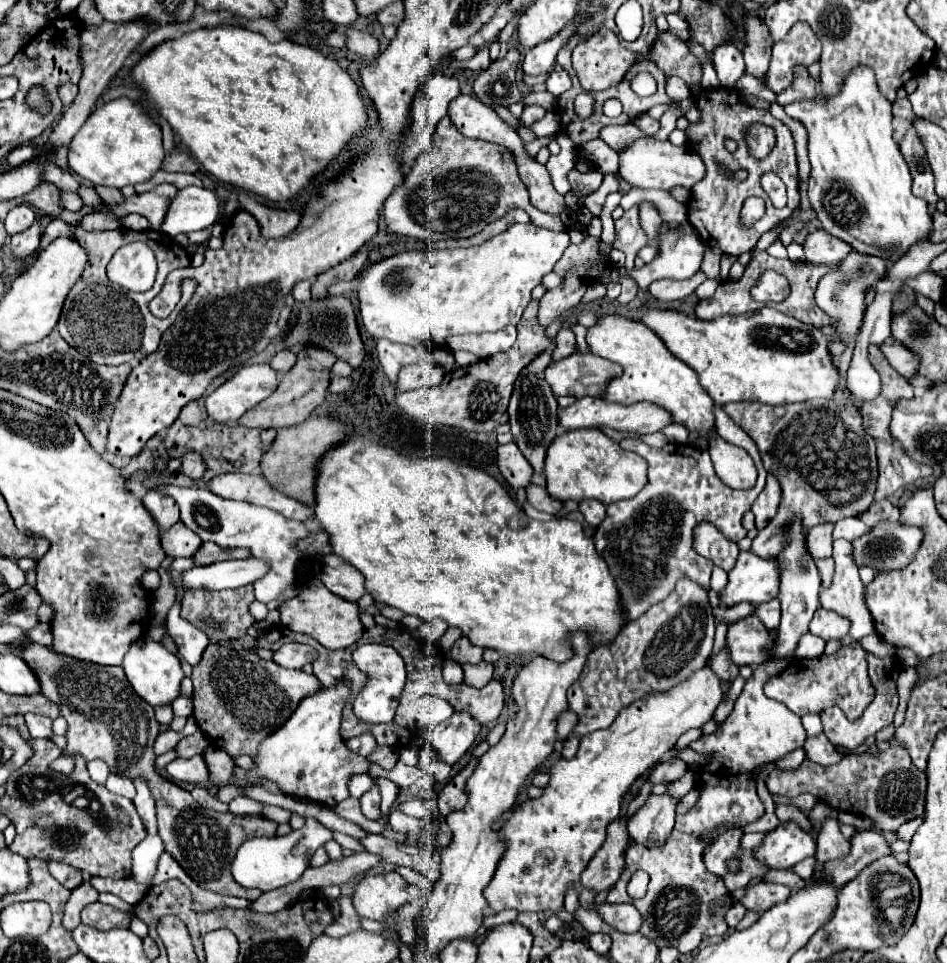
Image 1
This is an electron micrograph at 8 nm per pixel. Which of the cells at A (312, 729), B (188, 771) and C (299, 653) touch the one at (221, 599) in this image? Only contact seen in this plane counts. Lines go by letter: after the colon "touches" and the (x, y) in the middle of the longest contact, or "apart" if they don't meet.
A: apart
B: apart
C: apart

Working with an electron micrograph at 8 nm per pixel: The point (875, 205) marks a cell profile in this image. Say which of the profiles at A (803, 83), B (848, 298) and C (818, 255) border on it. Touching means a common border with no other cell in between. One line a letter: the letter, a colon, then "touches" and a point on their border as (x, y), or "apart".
A: touches (803, 99)
B: touches (873, 254)
C: touches (838, 237)

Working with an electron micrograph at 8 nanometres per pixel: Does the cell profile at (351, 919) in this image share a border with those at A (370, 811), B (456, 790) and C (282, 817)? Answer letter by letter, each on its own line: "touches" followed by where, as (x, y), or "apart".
A: apart
B: apart
C: apart

